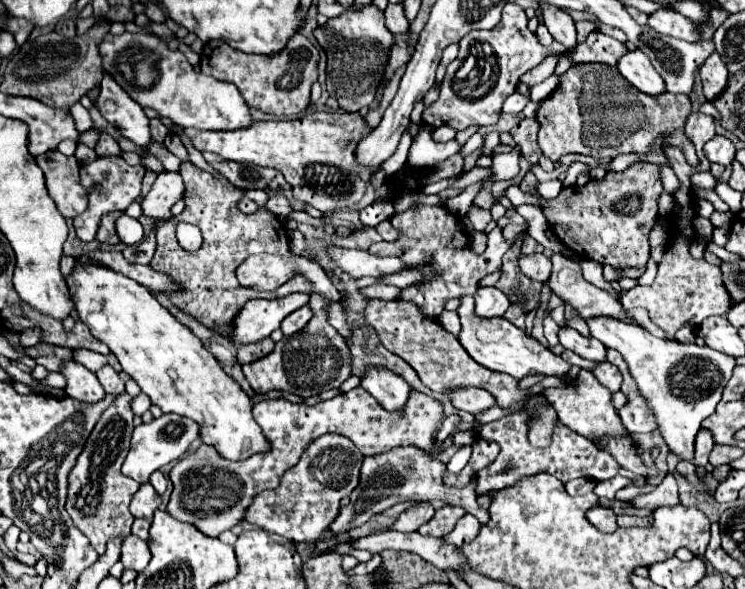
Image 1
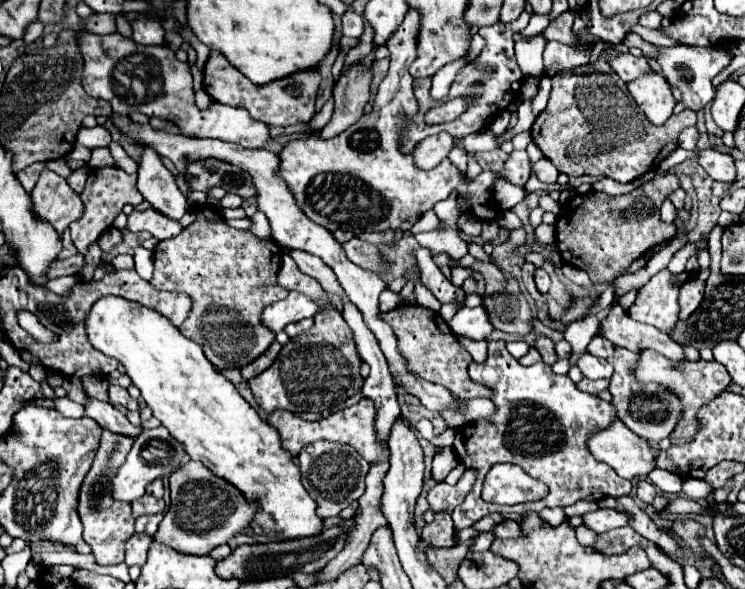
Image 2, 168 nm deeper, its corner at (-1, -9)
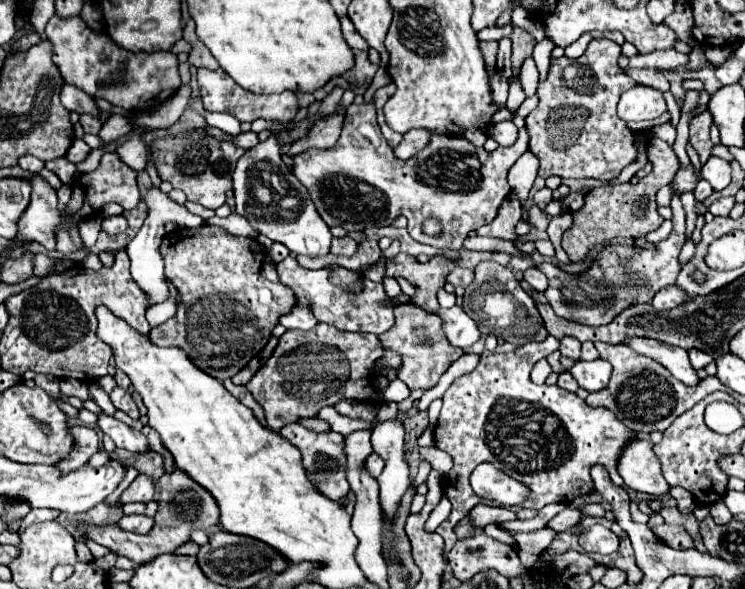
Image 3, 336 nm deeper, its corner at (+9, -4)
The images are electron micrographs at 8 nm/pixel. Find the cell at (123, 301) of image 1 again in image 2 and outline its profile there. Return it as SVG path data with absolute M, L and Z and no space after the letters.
M104 296L92 306L86 320L86 330L94 348L120 360L126 374L132 378L132 384L140 388L142 398L152 408L154 416L162 422L170 436L184 446L190 460L202 462L214 476L226 478L226 482L236 486L246 500L254 500L258 504L258 522L250 522L254 534L280 540L322 534L324 518L316 514L316 502L308 496L300 482L300 466L294 464L294 456L282 448L278 430L270 428L268 422L258 416L258 412L238 394L234 384L208 362L196 342L182 336L170 322L166 322L164 316L156 314L154 310L118 296Z

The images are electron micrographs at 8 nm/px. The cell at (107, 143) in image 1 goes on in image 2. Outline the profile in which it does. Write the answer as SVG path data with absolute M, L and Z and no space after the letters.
M94 126L94 128L80 128L76 140L78 144L84 144L88 148L100 148L100 146L108 146L112 138L104 126Z

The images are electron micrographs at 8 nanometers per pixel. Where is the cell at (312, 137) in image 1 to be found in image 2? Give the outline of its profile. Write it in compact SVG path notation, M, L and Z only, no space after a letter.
M408 10L404 22L396 30L396 34L388 40L390 50L390 70L388 76L378 86L378 94L374 100L374 108L370 114L364 114L354 126L350 126L346 132L338 134L336 138L322 140L318 134L312 134L308 140L294 140L284 146L280 152L280 176L288 182L290 190L296 196L298 206L302 206L302 212L314 220L316 224L328 228L328 230L350 230L354 234L362 232L382 232L382 230L410 230L424 212L432 210L432 206L440 200L446 200L450 194L458 194L468 200L468 210L478 220L494 220L500 214L500 206L494 200L494 182L496 178L504 178L514 186L524 186L530 178L530 156L526 150L514 150L508 160L504 162L502 172L484 170L474 180L460 174L460 170L446 158L432 170L420 170L414 166L412 156L398 152L398 126L404 126L404 108L406 116L412 116L418 112L416 98L412 94L412 76L408 72L410 64L416 58L416 36L418 36L418 12Z

